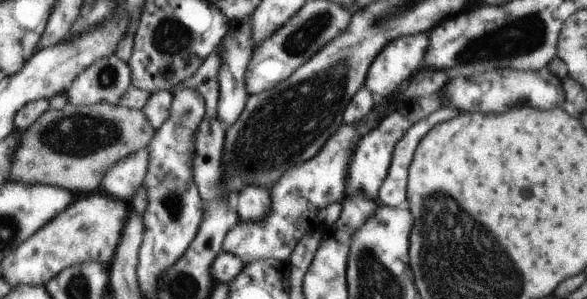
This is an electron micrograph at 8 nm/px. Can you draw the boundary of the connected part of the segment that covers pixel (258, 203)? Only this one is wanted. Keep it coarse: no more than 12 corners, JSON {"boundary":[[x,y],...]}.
{"boundary":[[245,187],[233,201],[241,222],[262,222],[270,212],[267,191]]}

